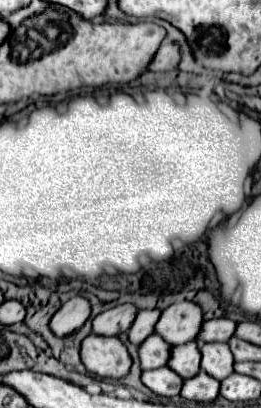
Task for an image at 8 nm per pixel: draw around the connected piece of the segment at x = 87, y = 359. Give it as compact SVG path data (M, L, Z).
M88 335L82 341L80 357L84 367L100 377L120 379L130 371L132 359L118 337Z

